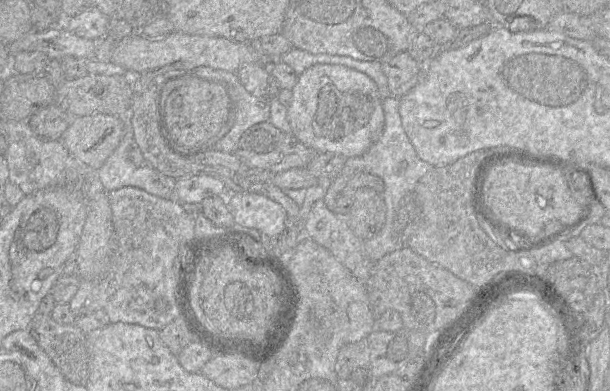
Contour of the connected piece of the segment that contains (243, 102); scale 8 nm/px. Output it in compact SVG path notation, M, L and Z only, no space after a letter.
M200 66L189 75L182 72L165 74L159 81L182 76L196 76L221 83L233 102L233 124L231 128L215 145L209 146L208 151L217 150L234 153L241 136L247 129L255 124L268 121L270 118L270 102L264 97L256 97L249 93L235 72Z

